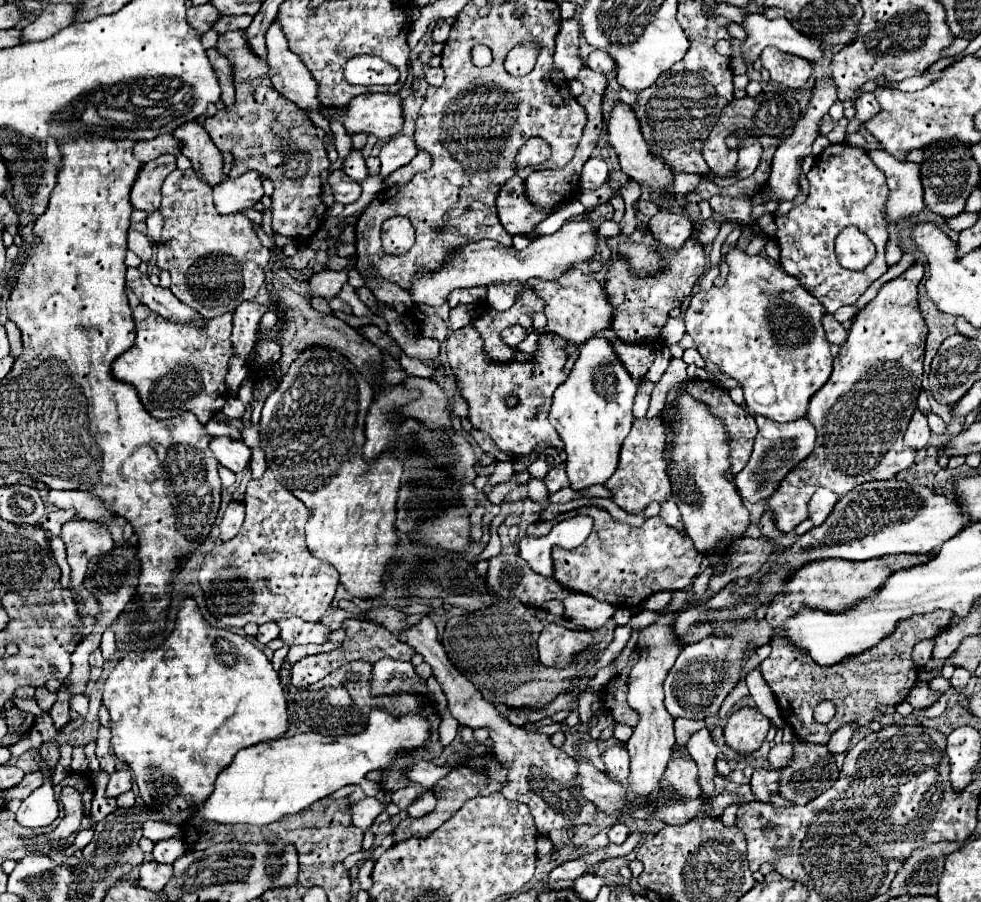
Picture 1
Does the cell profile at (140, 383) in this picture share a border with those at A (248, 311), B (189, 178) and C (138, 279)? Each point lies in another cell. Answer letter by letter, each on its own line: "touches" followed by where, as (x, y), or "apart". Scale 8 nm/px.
A: touches (231, 333)
B: touches (218, 315)
C: touches (169, 319)

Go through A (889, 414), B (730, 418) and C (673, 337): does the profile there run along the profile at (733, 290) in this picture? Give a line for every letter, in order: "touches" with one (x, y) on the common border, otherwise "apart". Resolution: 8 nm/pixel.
A: touches (820, 388)
B: touches (750, 412)
C: touches (685, 323)

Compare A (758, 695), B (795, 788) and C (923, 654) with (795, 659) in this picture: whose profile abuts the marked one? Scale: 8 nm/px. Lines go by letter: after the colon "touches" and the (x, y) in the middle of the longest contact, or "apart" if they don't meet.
A: touches (773, 694)
B: touches (810, 742)
C: touches (913, 649)

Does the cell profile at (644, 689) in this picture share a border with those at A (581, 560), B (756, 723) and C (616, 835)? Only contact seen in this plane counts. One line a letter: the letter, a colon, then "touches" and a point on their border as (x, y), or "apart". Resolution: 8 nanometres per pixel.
A: touches (652, 593)
B: apart
C: apart

